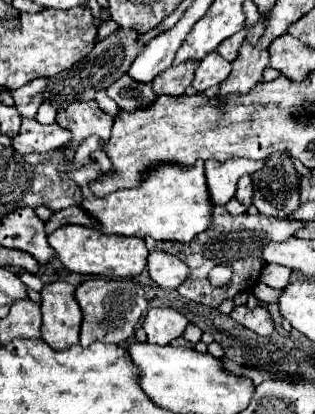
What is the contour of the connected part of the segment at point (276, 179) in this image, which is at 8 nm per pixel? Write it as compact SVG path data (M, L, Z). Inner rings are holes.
M272 154L266 166L252 174L254 178L254 206L260 214L272 218L286 218L298 206L298 172L288 154Z

